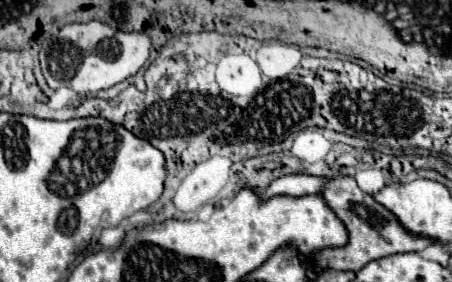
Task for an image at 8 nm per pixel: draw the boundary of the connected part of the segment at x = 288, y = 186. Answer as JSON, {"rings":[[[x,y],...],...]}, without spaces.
{"rings":[[[292,173],[292,175],[284,175],[284,177],[278,177],[276,181],[272,181],[262,197],[268,199],[278,193],[302,197],[302,195],[310,195],[310,193],[320,193],[324,189],[324,185],[326,185],[326,179],[306,175],[306,173]]]}

